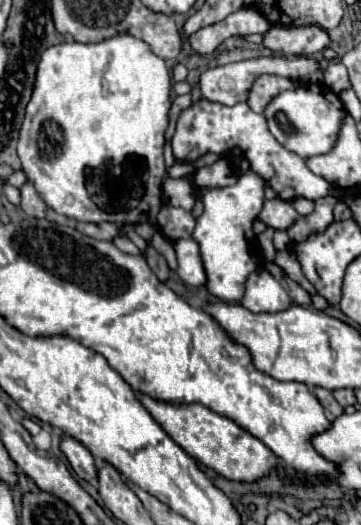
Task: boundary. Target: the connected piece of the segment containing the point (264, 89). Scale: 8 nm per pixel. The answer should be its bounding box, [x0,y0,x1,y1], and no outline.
[249,76,297,114]

